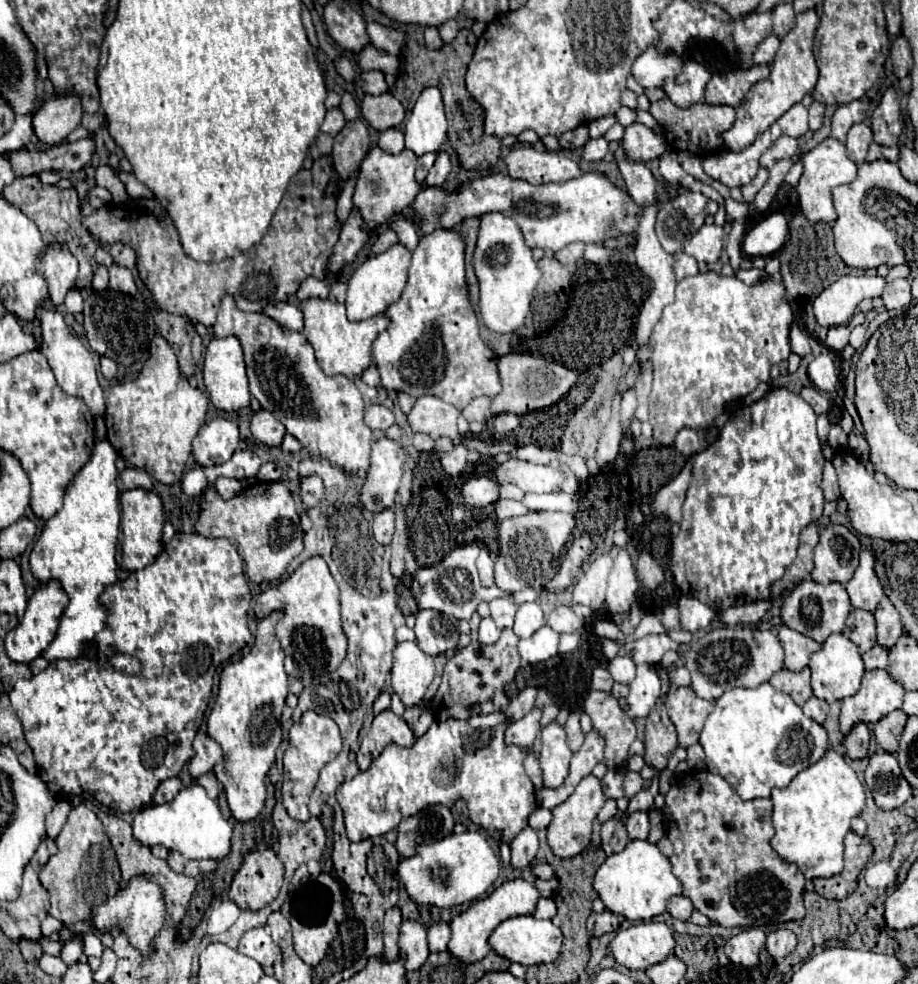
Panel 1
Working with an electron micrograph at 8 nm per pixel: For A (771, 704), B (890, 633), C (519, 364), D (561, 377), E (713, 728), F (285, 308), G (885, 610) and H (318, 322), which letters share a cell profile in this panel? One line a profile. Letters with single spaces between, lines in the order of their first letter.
A E
B G
C D
F
H

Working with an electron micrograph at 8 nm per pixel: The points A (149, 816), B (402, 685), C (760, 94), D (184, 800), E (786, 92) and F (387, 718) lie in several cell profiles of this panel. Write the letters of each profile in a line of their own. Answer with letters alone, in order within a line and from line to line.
A D
B
C E
F

